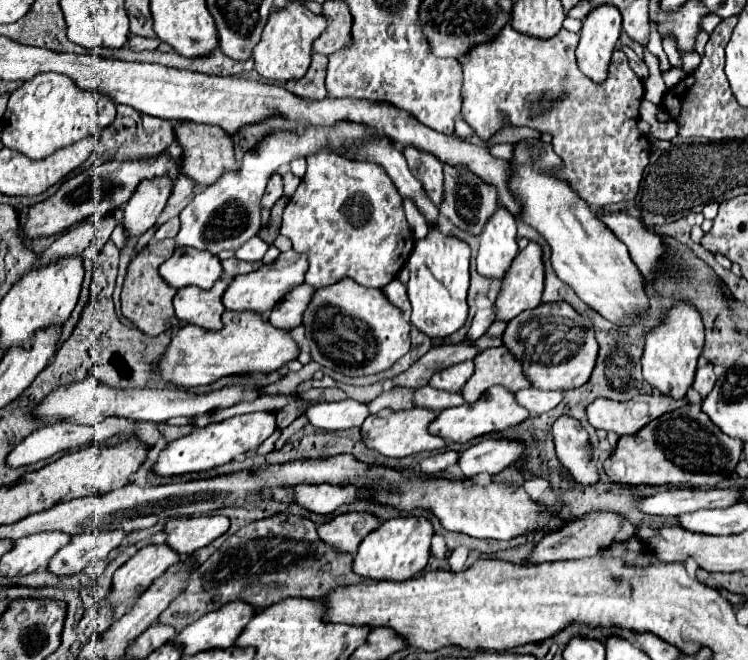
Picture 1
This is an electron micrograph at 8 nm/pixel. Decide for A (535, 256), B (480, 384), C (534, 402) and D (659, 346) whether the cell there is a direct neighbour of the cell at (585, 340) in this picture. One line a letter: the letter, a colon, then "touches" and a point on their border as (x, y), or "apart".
A: touches (524, 310)
B: touches (521, 363)
C: touches (546, 390)
D: apart

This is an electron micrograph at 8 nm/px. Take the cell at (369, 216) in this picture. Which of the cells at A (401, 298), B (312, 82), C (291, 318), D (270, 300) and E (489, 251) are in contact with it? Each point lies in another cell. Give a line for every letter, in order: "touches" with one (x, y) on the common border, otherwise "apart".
A: touches (388, 282)
B: apart
C: touches (310, 285)
D: touches (307, 261)
E: apart

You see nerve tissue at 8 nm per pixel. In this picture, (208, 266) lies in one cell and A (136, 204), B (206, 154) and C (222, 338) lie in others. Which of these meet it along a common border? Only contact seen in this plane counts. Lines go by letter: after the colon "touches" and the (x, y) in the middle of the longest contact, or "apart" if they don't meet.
A: apart
B: apart
C: apart

